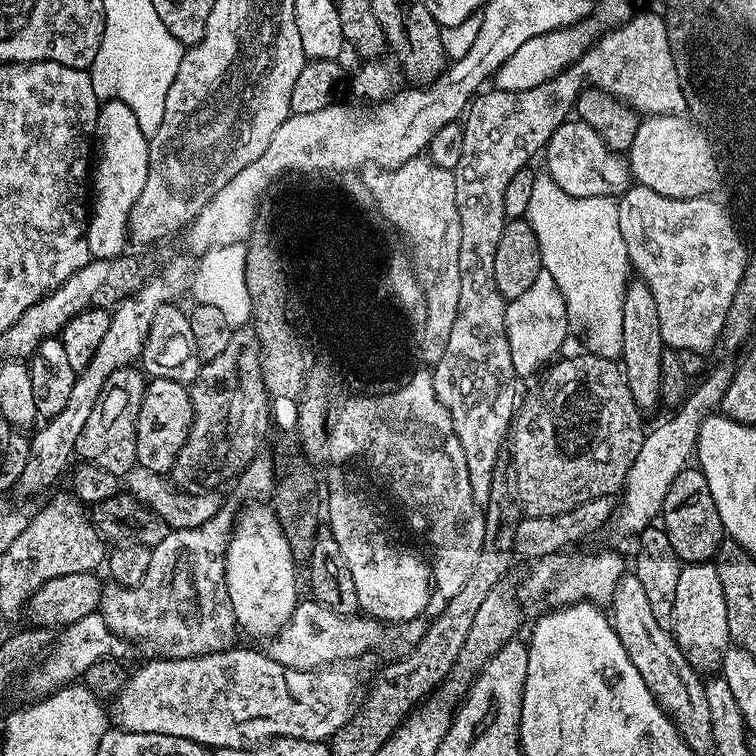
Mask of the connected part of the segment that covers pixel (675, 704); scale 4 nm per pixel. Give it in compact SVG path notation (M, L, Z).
M617 591L610 608L616 611L614 627L617 635L625 644L634 666L641 672L646 686L656 696L660 707L676 723L680 737L692 747L693 753L700 754L708 751L711 753L714 748L713 715L710 706L707 705L705 681L695 677L697 676L695 669L689 667L672 634L666 630L656 632L658 622L650 610L650 604L646 602L646 594L643 592L640 596L624 596Z

